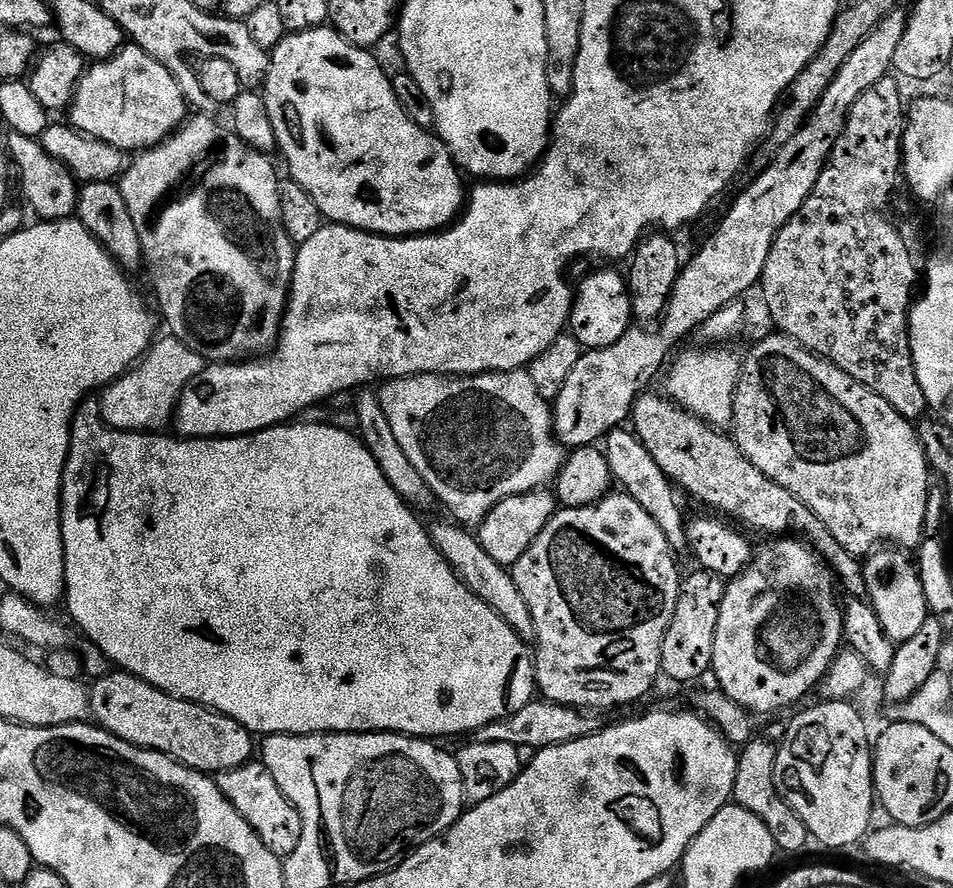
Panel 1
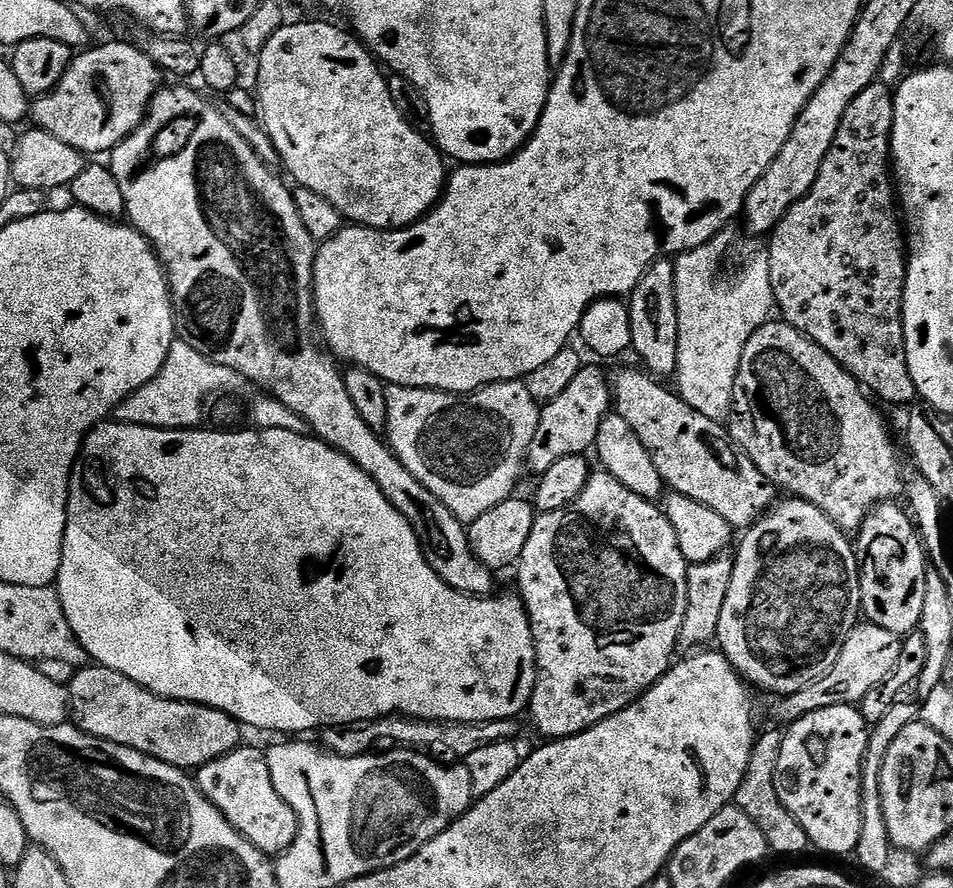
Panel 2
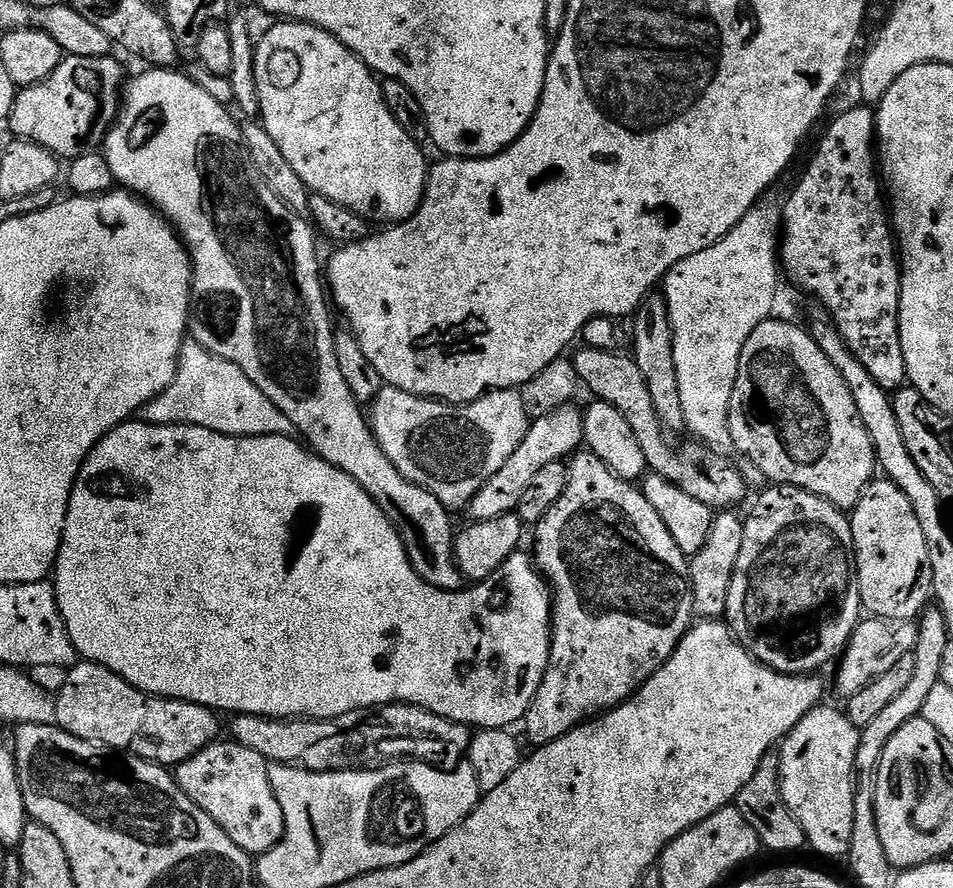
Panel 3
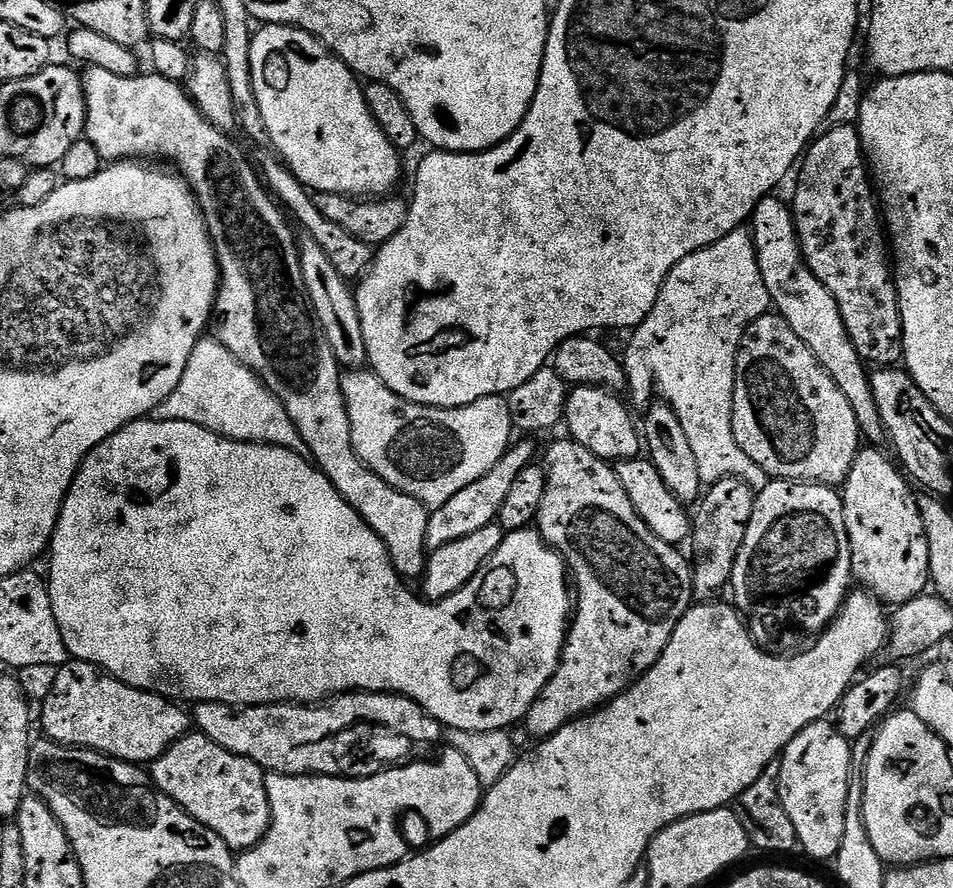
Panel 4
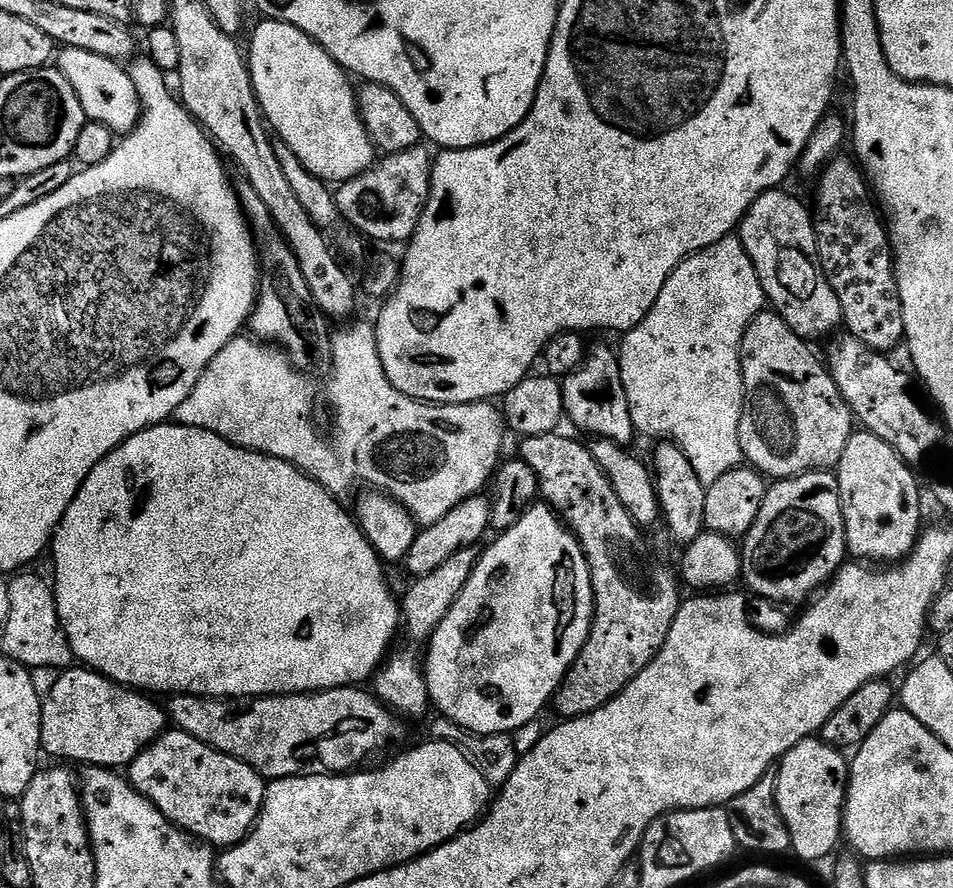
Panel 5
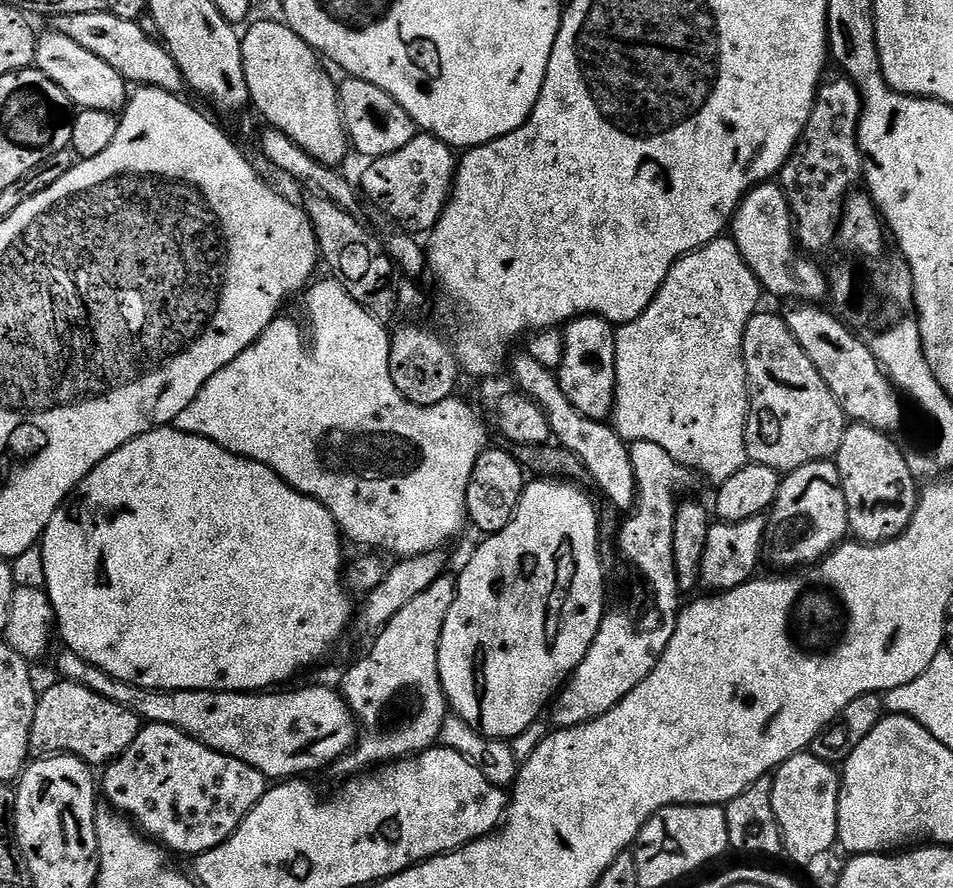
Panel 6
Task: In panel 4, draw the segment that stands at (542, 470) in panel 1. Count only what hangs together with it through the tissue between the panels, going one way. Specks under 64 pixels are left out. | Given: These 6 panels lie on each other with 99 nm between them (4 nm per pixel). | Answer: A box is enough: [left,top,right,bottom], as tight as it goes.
[343,370,514,509]

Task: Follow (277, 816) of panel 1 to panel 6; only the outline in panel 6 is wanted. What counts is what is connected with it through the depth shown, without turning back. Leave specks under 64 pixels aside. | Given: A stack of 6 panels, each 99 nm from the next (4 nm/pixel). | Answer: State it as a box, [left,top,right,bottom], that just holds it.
[102,723,266,858]

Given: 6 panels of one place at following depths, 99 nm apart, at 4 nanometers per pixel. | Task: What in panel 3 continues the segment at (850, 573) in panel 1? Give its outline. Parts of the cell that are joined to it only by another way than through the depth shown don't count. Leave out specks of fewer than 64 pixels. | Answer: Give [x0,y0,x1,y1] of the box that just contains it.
[571,347,750,510]

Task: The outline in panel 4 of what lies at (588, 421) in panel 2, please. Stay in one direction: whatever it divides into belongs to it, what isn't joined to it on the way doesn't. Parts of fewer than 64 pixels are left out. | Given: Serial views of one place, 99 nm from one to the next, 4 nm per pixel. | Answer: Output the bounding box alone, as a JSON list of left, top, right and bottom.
[426,438,537,549]

